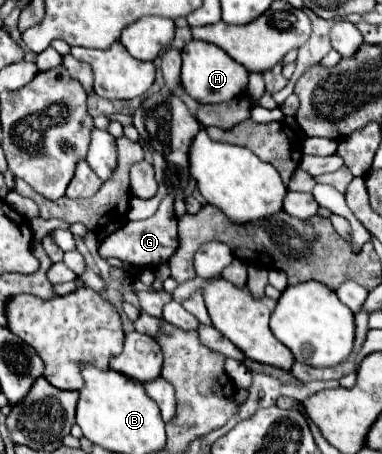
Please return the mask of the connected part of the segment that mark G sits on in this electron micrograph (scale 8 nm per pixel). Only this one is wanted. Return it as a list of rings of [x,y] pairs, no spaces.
[[[166,196],[152,218],[146,218],[140,222],[126,222],[122,228],[108,234],[100,244],[100,256],[118,258],[138,270],[144,270],[144,268],[158,270],[162,264],[170,260],[176,248],[178,248],[178,218],[174,214],[174,198]]]

